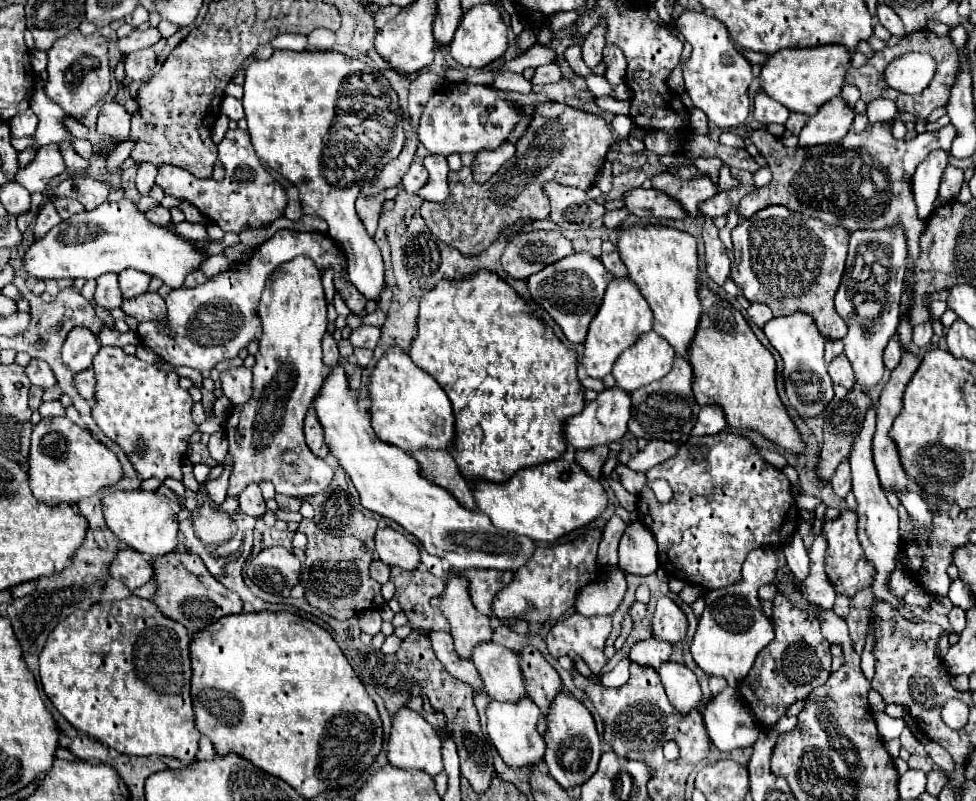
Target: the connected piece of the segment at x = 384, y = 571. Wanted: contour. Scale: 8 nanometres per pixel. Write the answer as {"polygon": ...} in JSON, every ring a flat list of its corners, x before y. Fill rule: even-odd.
{"polygon":[[374,560,372,566,370,566,370,576,372,576,376,582,386,584,386,582,388,582,388,576,390,576,390,568,388,568,384,562]]}

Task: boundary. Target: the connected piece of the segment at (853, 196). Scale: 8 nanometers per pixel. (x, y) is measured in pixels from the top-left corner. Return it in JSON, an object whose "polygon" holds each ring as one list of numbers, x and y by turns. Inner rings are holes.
{"polygon":[[876,122,860,134,848,132,836,144,814,148,788,148,778,136,772,136,766,130,748,130,748,138,766,158,768,168,772,170,772,180,768,186,754,190,740,200,736,210,742,220,766,206,782,204,794,212,820,218,826,224,842,226,848,232,902,226,902,230,906,230,908,246,906,270,908,274,914,274,914,262,920,254,920,236,926,224,918,218,914,194,910,194,910,178,930,150,950,150,954,140,952,124,934,132,916,134,910,140,896,140,890,132,890,124]]}

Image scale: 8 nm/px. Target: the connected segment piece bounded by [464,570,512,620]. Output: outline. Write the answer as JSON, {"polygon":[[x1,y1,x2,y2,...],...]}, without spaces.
{"polygon":[[464,570,464,576,470,580,470,596,472,602,476,606,476,610,480,610,482,614,494,618,494,612,490,610,494,596,498,594,498,590,502,590,510,580,512,580,512,572,500,572,500,570]]}

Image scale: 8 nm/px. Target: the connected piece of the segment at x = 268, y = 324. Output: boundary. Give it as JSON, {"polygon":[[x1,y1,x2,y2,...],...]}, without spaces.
{"polygon":[[298,256,274,270,262,292,258,314,262,322,260,350,256,354,254,394,244,406,234,406,226,420,226,438,234,456,228,496,238,496,250,482,270,480,278,494,314,496,326,490,334,470,310,452,304,442,302,422,316,398,322,380,322,336,326,332,326,296,322,272,314,260]]}

